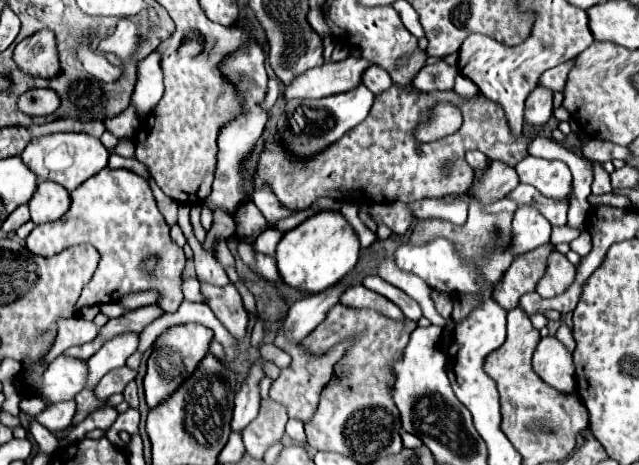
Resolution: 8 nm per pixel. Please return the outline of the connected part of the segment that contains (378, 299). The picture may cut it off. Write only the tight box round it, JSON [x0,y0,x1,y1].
[342,283,404,321]

